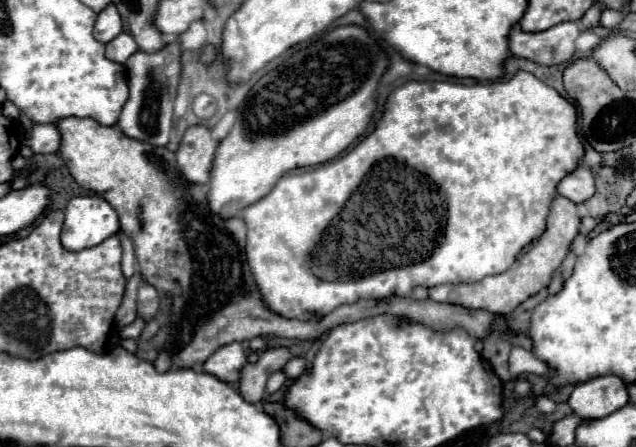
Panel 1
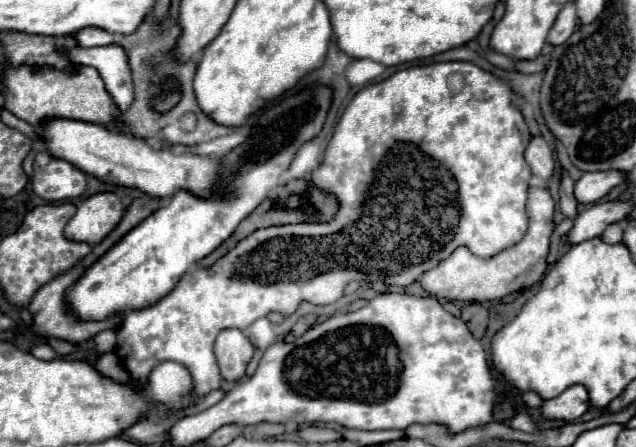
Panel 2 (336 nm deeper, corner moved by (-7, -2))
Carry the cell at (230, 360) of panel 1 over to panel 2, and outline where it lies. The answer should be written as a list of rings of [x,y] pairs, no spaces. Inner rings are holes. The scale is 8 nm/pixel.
[[[224,329],[214,343],[214,353],[222,377],[226,381],[240,381],[254,355],[254,345],[240,329]]]

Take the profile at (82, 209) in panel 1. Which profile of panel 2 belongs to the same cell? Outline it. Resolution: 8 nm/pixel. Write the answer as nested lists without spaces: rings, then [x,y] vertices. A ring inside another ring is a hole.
[[[114,193],[88,197],[64,227],[66,239],[98,245],[124,217],[124,205]]]

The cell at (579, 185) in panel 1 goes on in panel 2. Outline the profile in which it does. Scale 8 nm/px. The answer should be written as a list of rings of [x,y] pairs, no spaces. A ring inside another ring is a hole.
[[[540,135],[530,137],[530,143],[524,151],[524,157],[526,157],[534,175],[538,175],[544,181],[550,179],[550,175],[554,171],[554,157],[552,157],[548,143]]]

